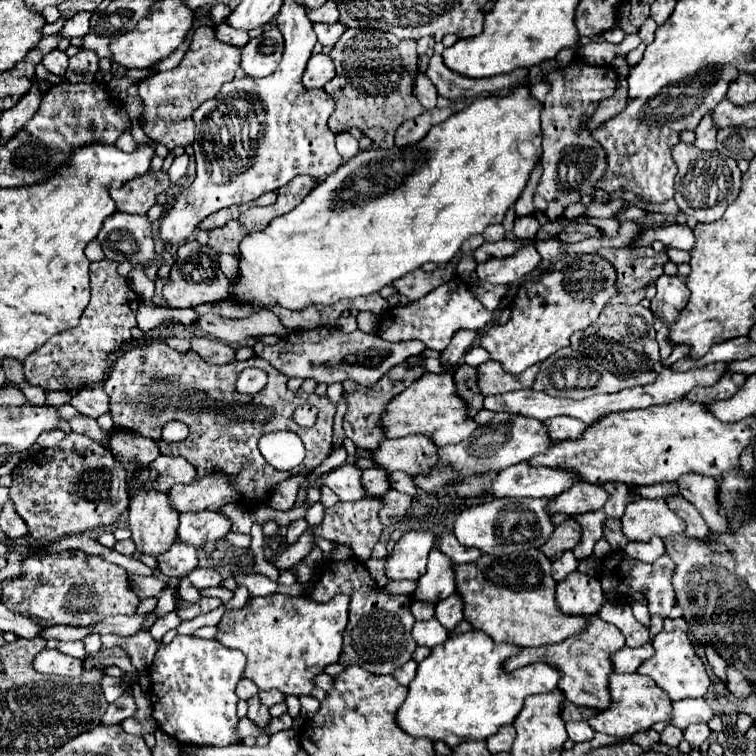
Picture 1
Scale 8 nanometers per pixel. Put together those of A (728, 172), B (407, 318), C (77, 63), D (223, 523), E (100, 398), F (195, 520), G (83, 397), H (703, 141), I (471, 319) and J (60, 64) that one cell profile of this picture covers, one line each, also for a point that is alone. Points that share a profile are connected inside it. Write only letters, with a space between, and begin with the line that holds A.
A
B I
C
D F
E G
H
J

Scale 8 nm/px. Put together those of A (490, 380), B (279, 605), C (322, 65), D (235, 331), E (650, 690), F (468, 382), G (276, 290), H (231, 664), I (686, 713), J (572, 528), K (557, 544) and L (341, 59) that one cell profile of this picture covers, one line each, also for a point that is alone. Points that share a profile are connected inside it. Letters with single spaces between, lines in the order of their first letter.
A
B
C
D
E
F
G
H
I
J K
L

